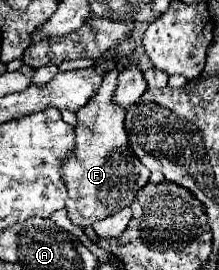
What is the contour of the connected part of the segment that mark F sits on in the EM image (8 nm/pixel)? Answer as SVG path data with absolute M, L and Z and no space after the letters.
M130 37L122 39L116 47L110 49L110 53L116 55L114 59L118 67L108 71L96 97L92 97L90 103L86 103L82 109L76 111L78 125L74 127L76 129L74 157L70 157L64 163L60 173L68 187L66 211L72 223L78 227L90 227L94 221L104 219L122 207L128 207L134 199L134 193L140 187L144 187L150 177L150 171L138 161L138 157L130 149L130 143L124 131L124 111L112 103L116 77L120 69L124 69L126 61L130 59L132 49L134 49L134 41Z

